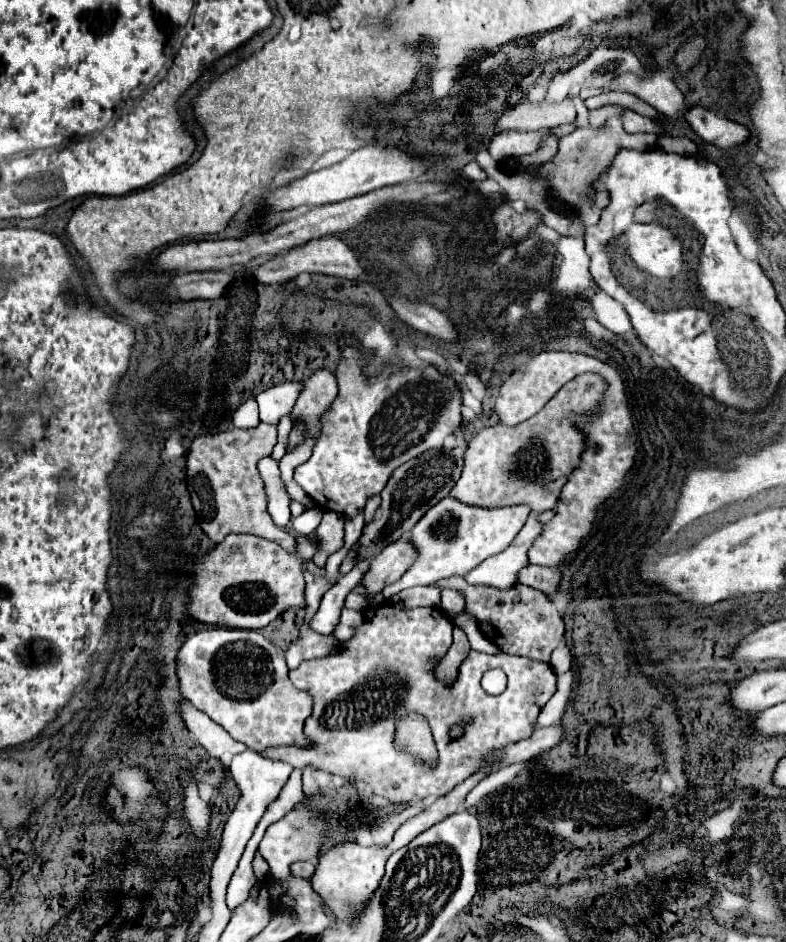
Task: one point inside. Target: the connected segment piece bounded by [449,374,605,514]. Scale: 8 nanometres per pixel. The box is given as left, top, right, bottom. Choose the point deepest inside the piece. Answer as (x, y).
(528, 464)

